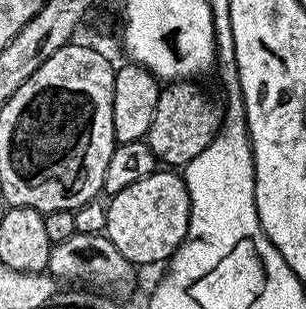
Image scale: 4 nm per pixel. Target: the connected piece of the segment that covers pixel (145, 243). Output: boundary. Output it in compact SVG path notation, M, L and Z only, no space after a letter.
M156 171L150 173L145 179L137 179L137 183L129 183L121 191L117 191L106 202L107 207L107 227L105 236L111 240L113 247L125 255L132 265L142 267L142 265L155 265L158 261L166 262L179 250L179 244L185 239L187 228L189 227L189 191L182 176L175 171Z

